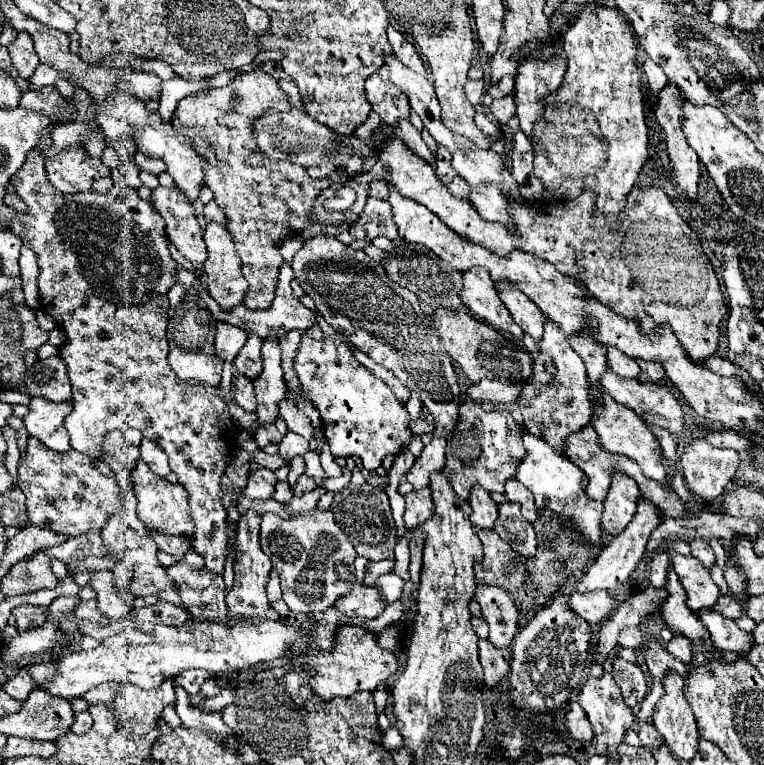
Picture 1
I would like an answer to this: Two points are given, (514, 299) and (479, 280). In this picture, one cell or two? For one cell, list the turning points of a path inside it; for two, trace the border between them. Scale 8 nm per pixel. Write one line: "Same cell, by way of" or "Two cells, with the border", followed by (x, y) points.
Two cells, with the border (496, 283), (497, 293), (499, 293), (501, 301), (508, 308), (513, 321), (520, 326), (525, 334)

